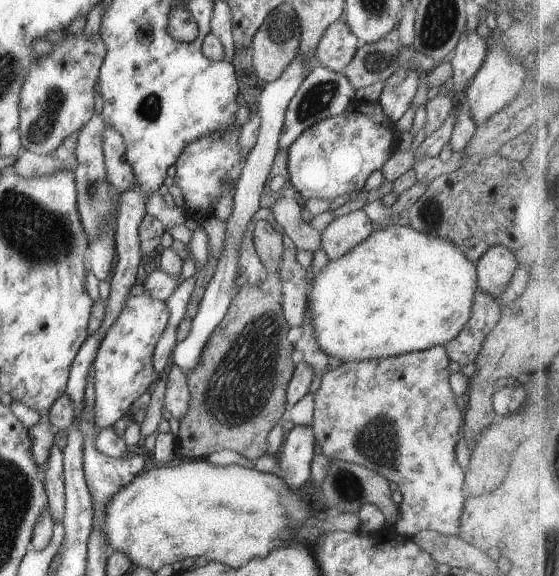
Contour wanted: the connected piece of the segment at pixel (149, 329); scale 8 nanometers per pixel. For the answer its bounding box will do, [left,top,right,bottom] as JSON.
[94,285,170,429]

